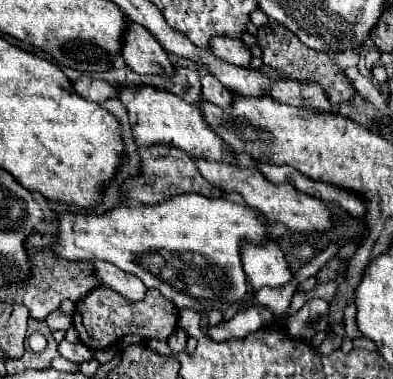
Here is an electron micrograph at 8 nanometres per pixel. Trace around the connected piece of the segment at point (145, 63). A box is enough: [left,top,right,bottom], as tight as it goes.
[121,21,173,75]

